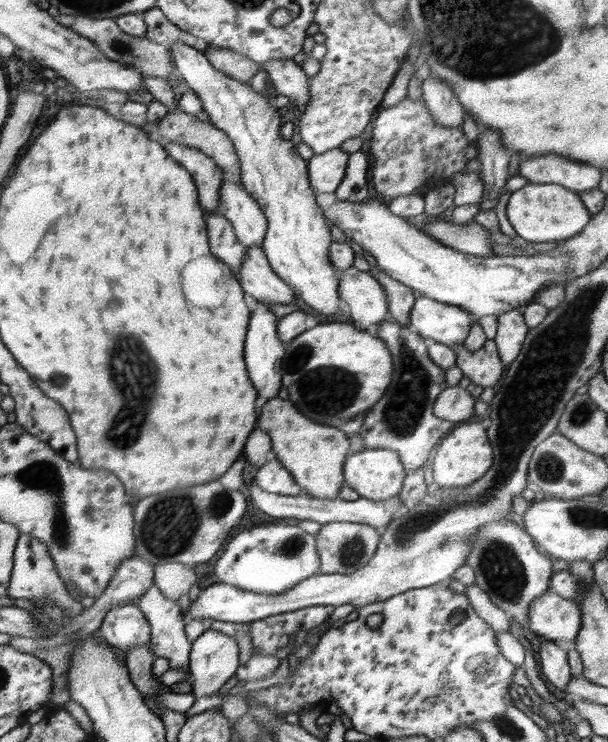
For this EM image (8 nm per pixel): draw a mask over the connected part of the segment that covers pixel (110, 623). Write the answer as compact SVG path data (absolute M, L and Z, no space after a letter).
M135 603L112 606L112 610L108 610L104 616L99 632L112 647L128 651L148 644L150 654L154 655L154 647L150 643L150 625Z

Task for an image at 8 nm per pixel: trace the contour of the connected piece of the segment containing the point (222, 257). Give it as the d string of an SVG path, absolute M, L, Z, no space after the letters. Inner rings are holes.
M217 212L205 213L207 236L210 242L210 252L222 262L230 272L240 270L246 254L246 246L238 242L234 228L227 218Z

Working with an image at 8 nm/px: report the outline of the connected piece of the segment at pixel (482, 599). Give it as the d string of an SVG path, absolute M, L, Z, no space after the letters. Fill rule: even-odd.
M466 585L465 595L468 597L470 607L482 618L486 624L489 624L495 632L509 632L511 620L507 617L504 610L496 606L488 594L478 585Z

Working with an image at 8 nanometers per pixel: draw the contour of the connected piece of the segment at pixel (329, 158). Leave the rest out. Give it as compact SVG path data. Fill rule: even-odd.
M334 147L308 160L309 183L316 194L335 192L346 174L349 158L340 147Z

